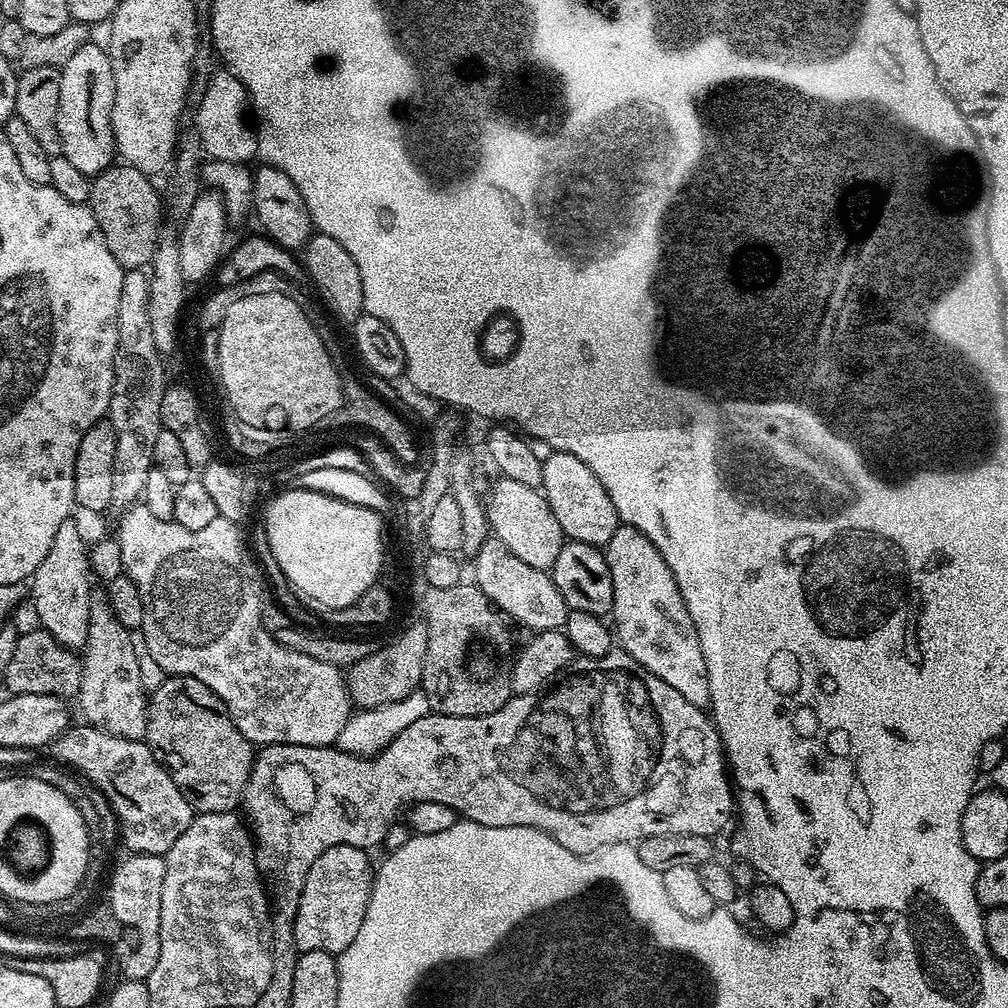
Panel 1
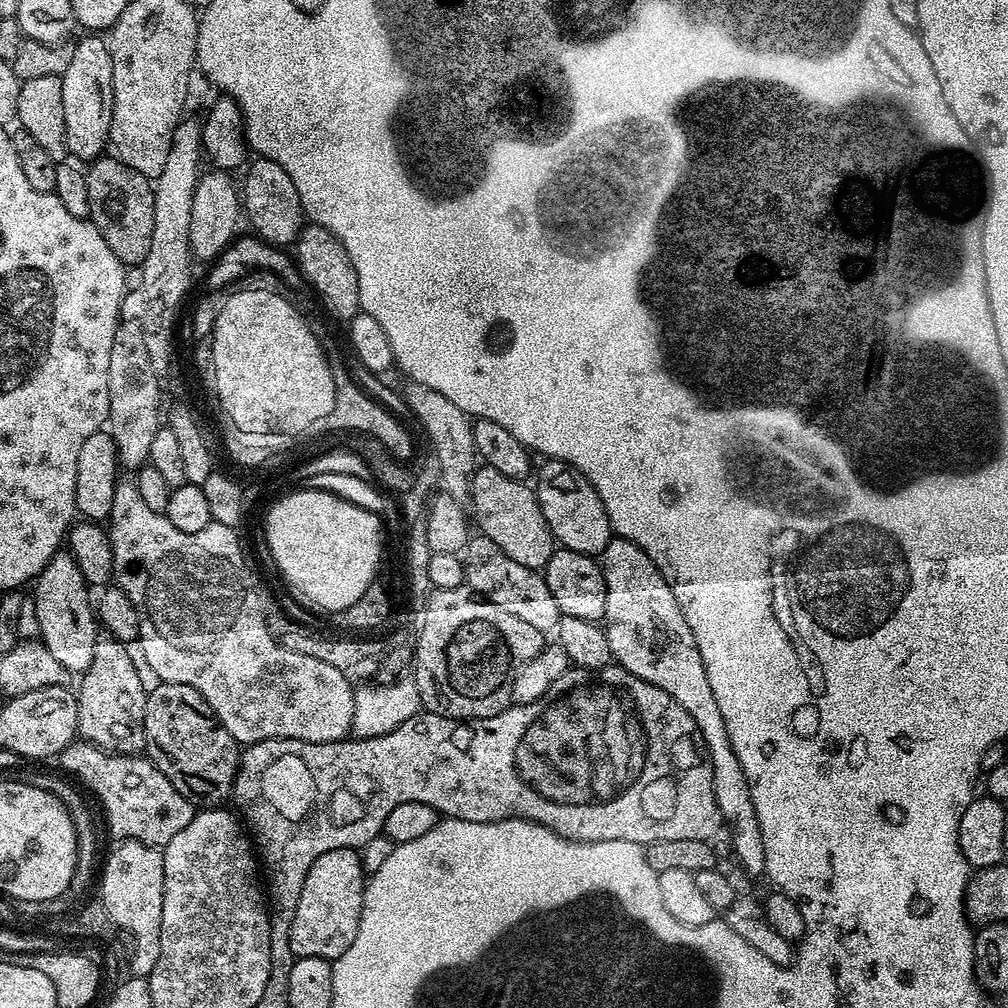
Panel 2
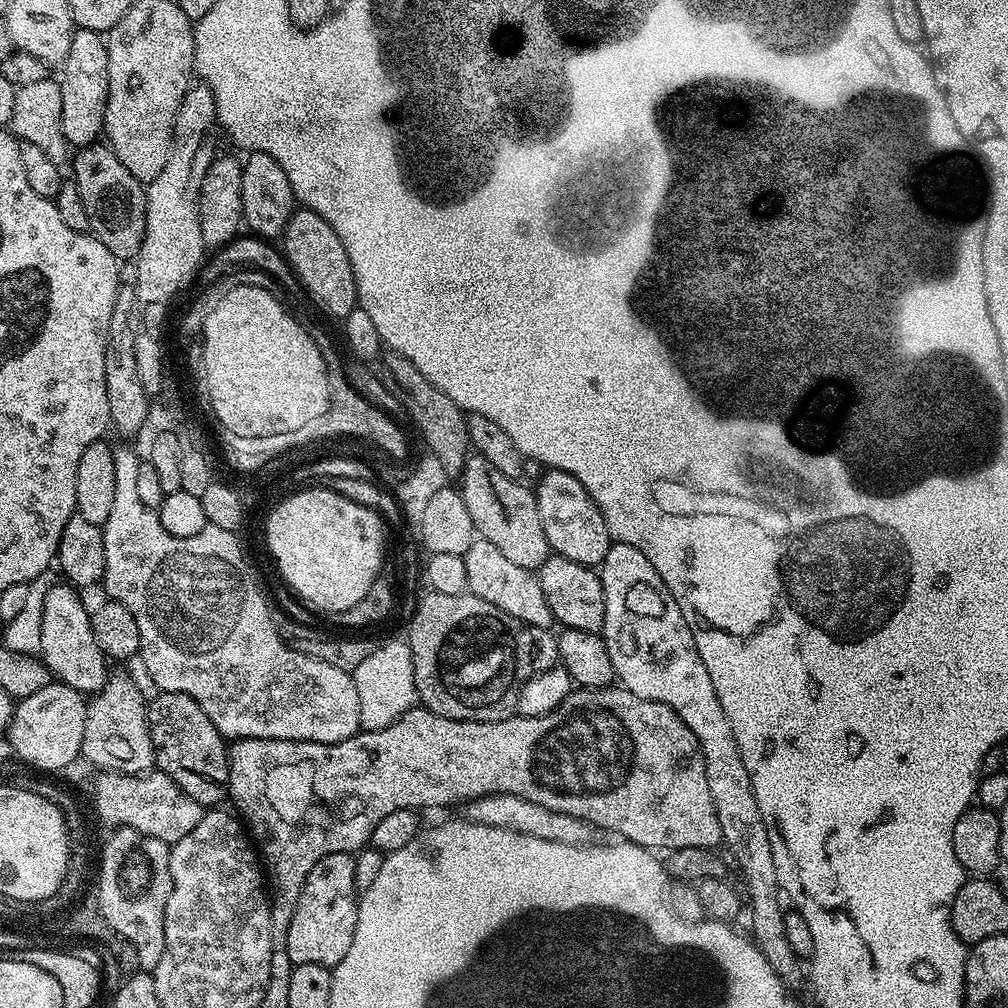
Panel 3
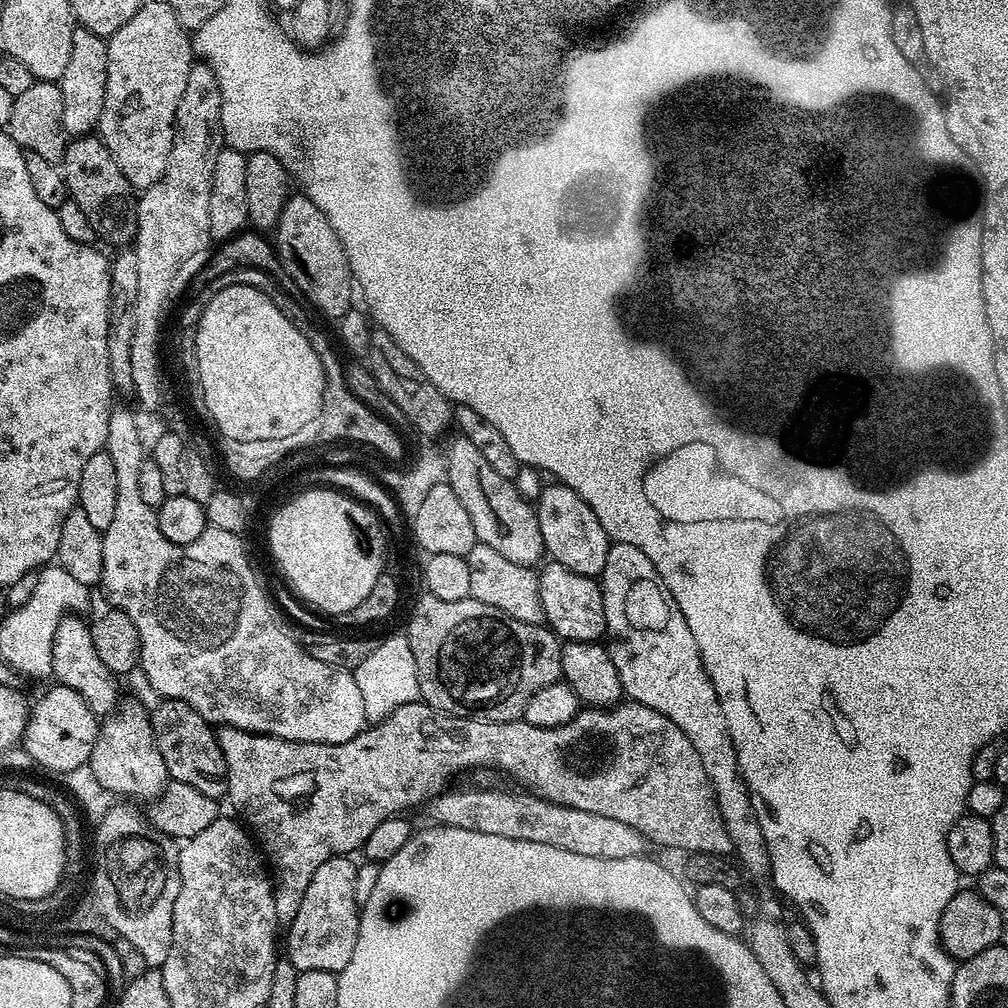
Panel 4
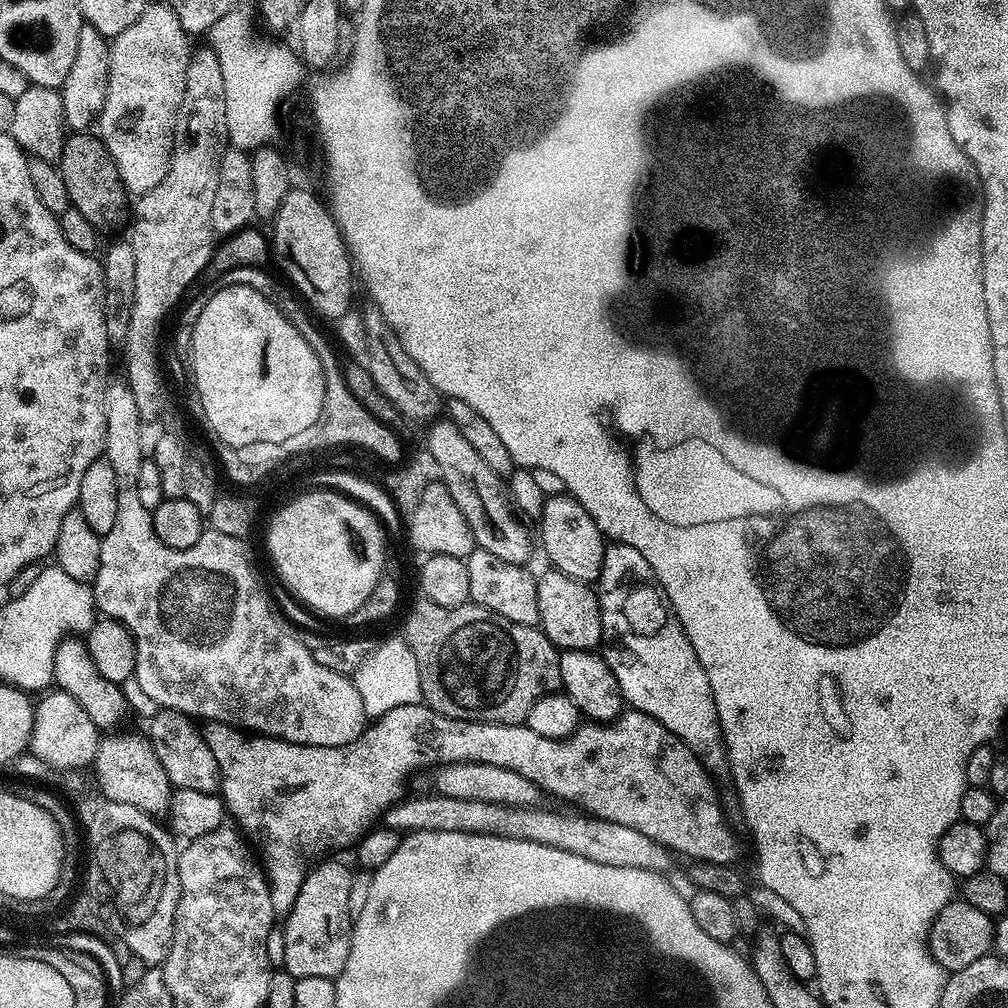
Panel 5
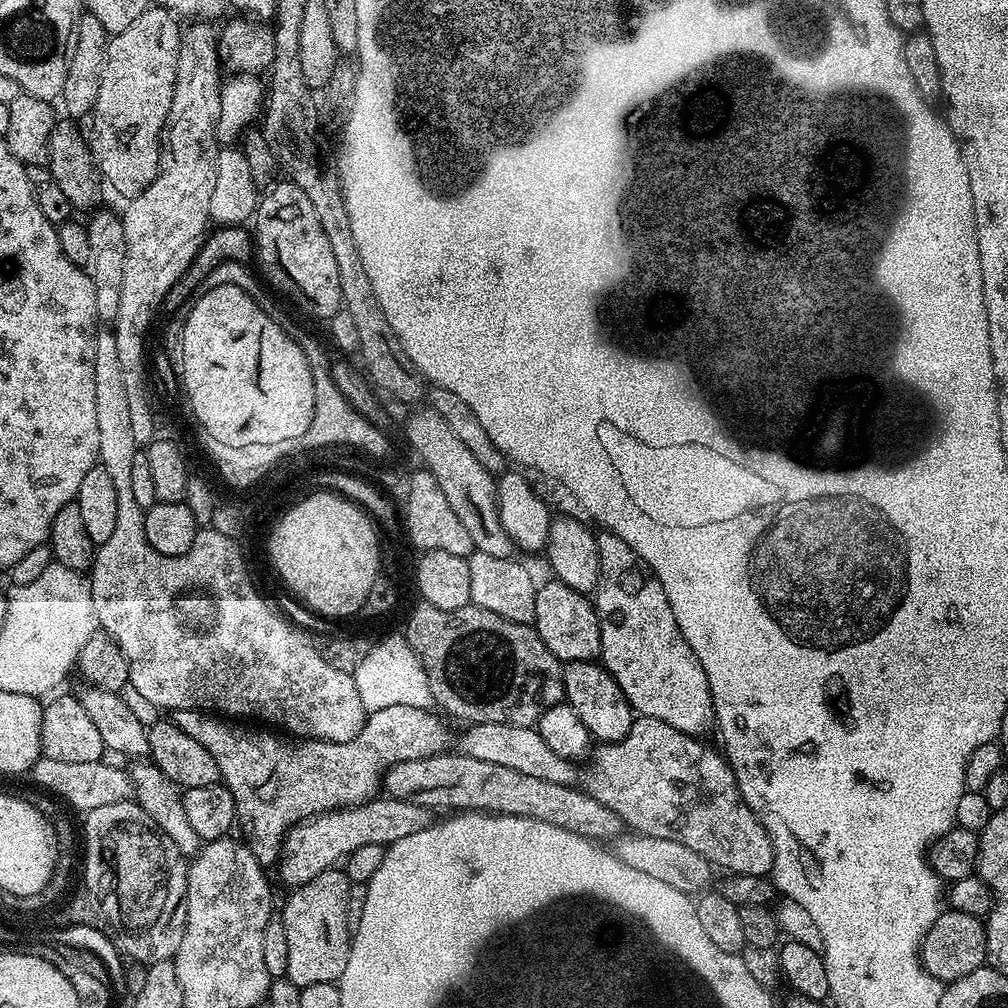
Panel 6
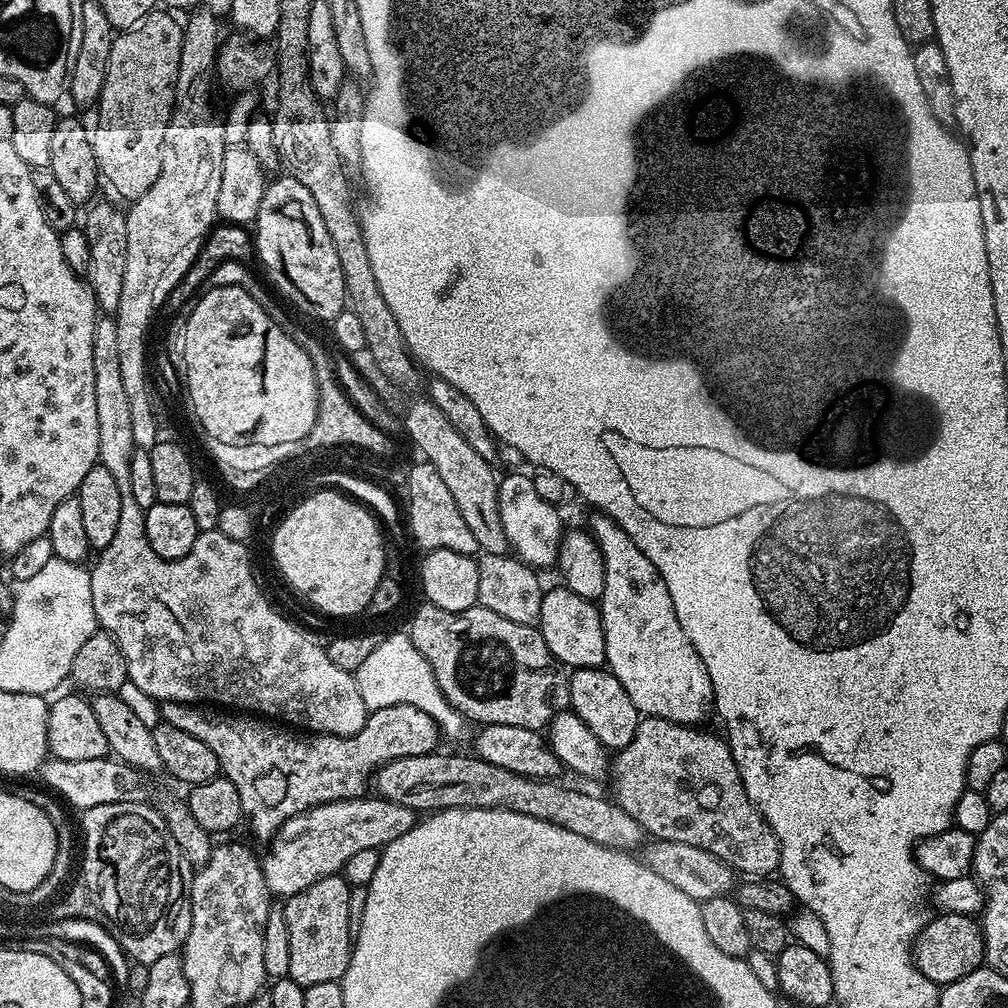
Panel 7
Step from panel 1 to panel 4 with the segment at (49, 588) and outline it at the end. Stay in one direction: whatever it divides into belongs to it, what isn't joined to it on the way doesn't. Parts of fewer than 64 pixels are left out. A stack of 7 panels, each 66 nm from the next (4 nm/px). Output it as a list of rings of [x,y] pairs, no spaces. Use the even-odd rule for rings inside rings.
[[[69,614],[58,622],[58,630],[54,630],[54,644],[52,646],[52,676],[59,683],[82,696],[82,702],[90,706],[90,710],[97,718],[103,718],[116,710],[122,693],[116,689],[117,677],[102,666],[98,652],[94,650],[92,630],[87,623],[80,621],[81,617]]]

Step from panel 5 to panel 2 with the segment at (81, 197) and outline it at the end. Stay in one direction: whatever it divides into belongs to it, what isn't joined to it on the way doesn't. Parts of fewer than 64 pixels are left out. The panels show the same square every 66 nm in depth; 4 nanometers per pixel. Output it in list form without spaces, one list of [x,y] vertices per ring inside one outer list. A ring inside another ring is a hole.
[[[104,154],[91,161],[86,168],[86,189],[89,198],[87,219],[106,238],[106,246],[114,250],[126,266],[143,265],[146,254],[150,254],[150,238],[154,238],[154,194],[153,181],[147,176],[130,170],[115,155]]]

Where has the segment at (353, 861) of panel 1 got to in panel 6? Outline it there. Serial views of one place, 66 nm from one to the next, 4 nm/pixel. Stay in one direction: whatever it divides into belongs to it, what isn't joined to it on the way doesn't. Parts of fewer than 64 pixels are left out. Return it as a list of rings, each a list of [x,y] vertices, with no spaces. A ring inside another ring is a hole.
[[[329,870],[318,874],[318,878],[310,878],[310,882],[291,889],[292,897],[284,904],[282,919],[287,941],[287,965],[285,977],[294,986],[305,988],[315,986],[318,982],[336,984],[346,970],[346,962],[352,949],[352,932],[346,928],[346,908],[350,881],[347,871]]]

